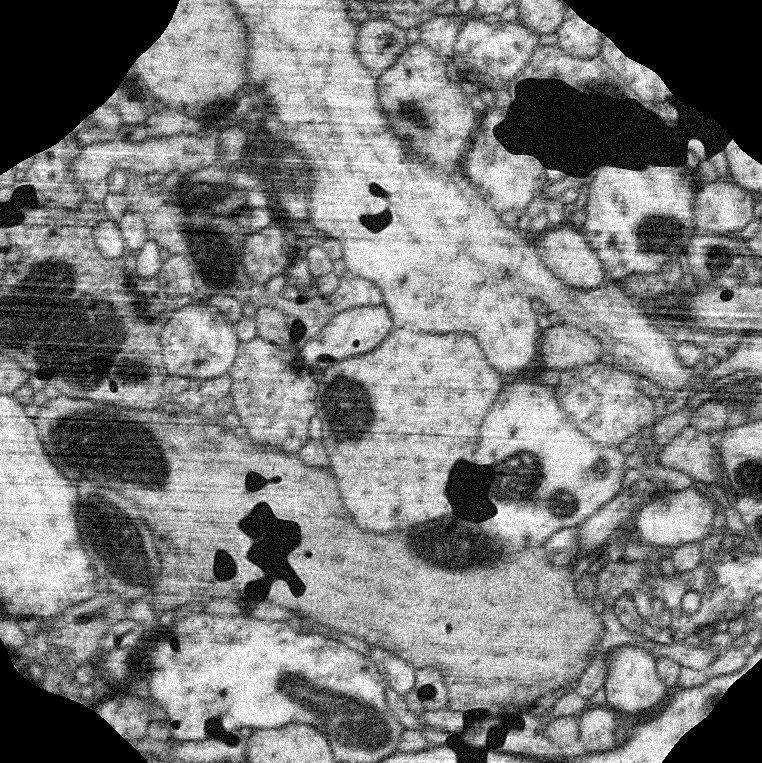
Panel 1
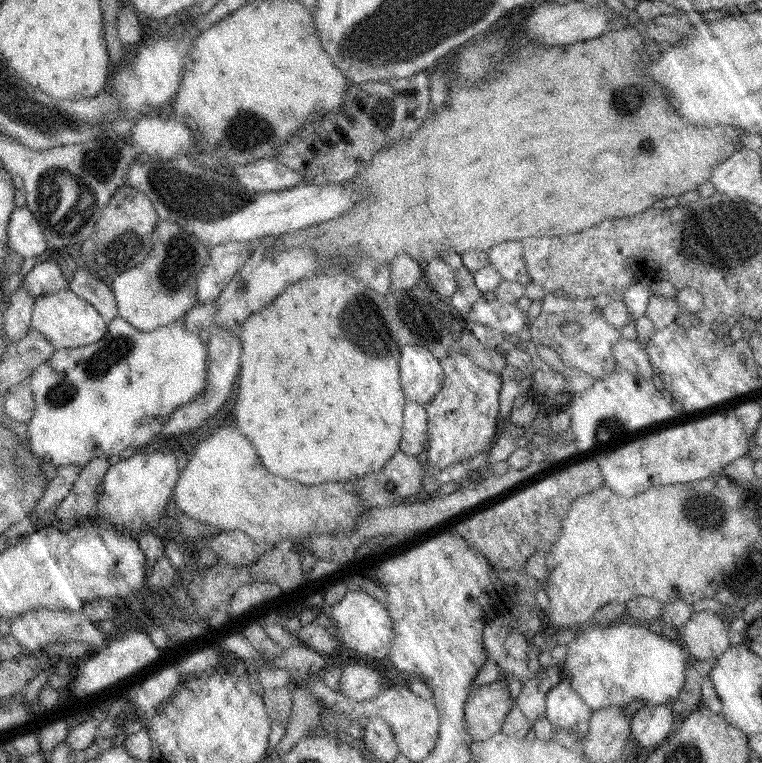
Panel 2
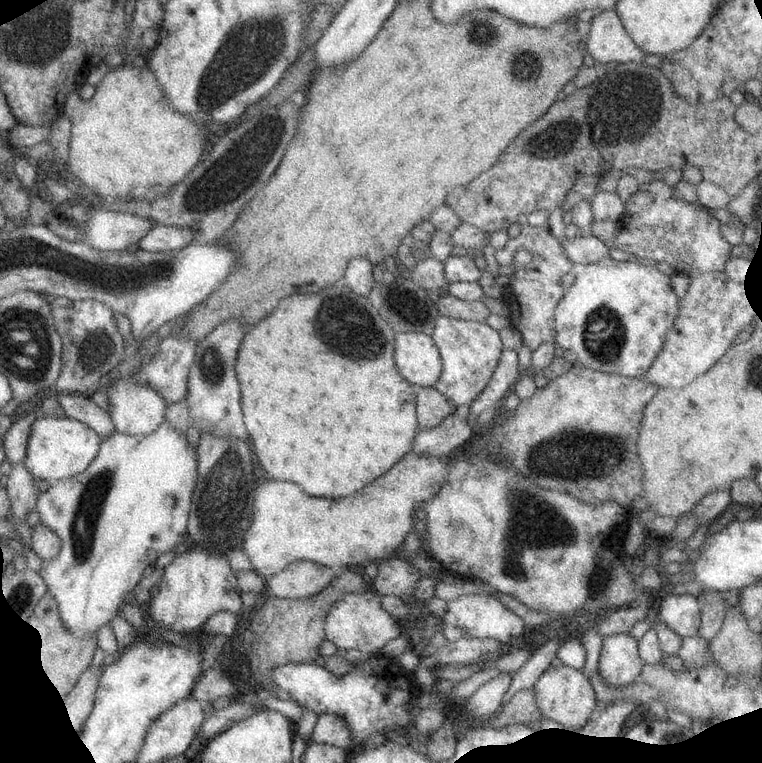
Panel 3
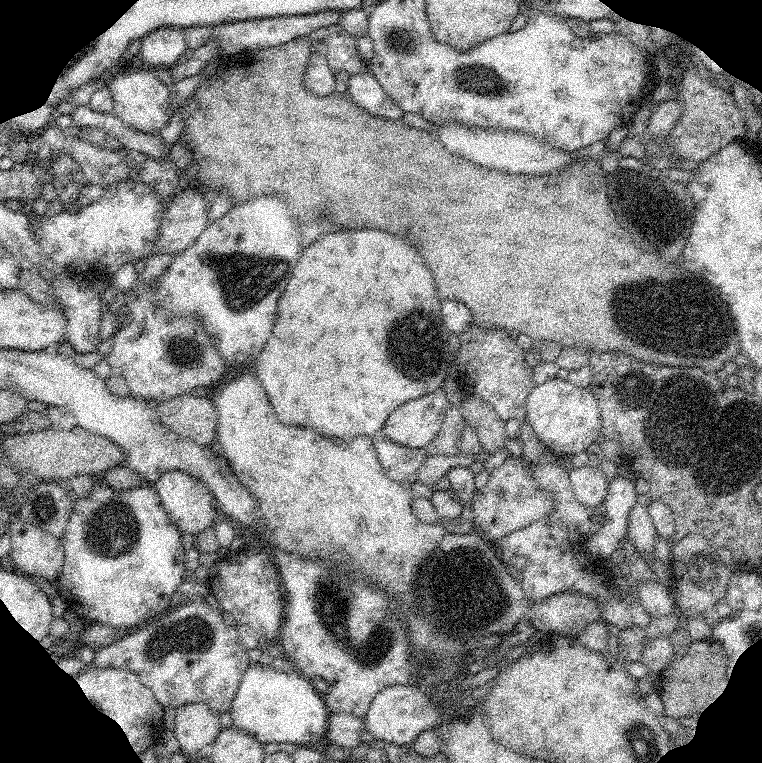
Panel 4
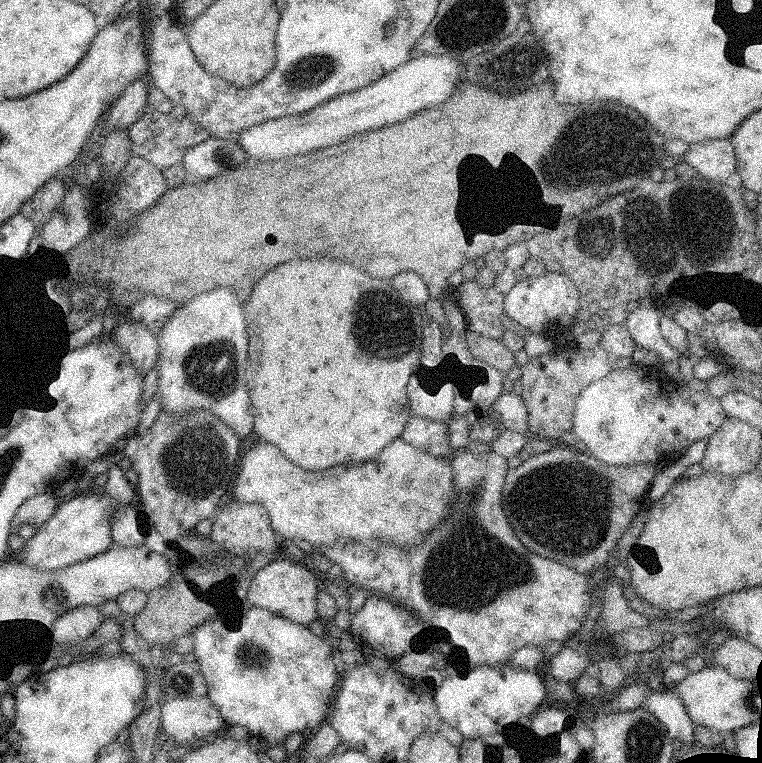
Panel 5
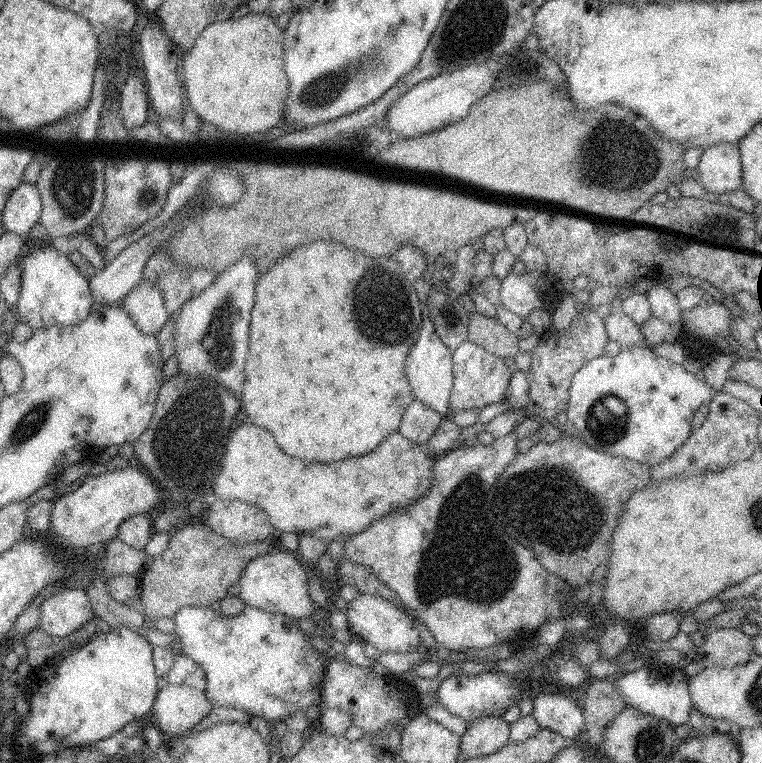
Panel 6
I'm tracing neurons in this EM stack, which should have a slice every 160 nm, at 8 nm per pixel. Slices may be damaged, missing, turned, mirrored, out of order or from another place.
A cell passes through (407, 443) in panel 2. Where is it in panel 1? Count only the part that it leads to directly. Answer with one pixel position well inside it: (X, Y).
(354, 291)

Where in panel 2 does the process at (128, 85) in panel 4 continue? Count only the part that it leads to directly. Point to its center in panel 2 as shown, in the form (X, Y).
(63, 319)

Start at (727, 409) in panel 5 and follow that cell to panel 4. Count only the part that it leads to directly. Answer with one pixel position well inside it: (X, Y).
(656, 601)

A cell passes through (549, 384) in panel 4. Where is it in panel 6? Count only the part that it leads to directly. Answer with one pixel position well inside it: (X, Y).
(521, 294)

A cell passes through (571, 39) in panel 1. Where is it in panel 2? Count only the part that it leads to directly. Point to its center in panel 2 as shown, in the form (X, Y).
(413, 721)

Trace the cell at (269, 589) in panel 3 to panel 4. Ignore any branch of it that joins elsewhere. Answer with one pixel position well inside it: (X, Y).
(194, 418)

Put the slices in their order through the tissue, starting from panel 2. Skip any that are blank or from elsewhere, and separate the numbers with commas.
2, 3, 6, 5, 4, 1

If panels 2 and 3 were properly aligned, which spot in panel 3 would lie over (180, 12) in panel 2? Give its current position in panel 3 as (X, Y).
(46, 121)

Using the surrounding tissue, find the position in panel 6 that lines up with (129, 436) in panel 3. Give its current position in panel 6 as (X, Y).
(131, 312)

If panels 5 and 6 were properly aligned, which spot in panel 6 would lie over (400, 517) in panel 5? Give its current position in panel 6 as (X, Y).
(401, 508)

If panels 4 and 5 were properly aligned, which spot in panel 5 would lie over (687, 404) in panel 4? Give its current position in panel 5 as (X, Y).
(640, 218)

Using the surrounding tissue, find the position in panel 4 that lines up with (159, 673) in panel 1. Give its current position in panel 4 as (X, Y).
(598, 86)

